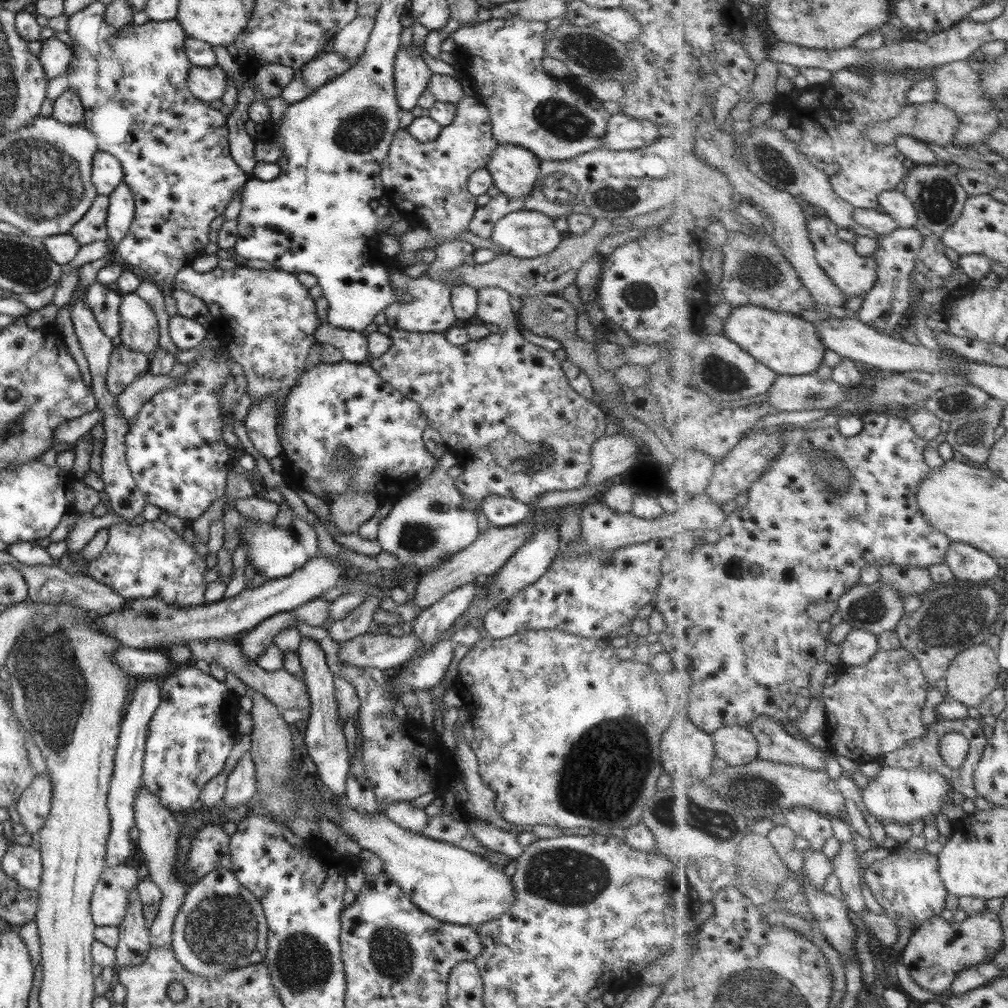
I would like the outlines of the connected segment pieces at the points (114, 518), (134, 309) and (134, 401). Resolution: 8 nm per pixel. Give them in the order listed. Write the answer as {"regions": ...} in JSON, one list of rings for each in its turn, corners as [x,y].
{"regions":[[[[113,512],[97,517],[91,516],[89,513],[77,513],[76,521],[64,540],[67,546],[67,555],[79,552],[101,528],[108,528],[123,522],[127,522],[127,520]]],[[[128,293],[121,295],[118,314],[120,344],[150,357],[159,340],[158,323],[151,308],[134,293]]],[[[148,372],[139,376],[116,397],[118,412],[128,422],[153,394],[175,388],[178,383],[182,383],[182,376],[172,379],[166,374],[153,376]]]]}

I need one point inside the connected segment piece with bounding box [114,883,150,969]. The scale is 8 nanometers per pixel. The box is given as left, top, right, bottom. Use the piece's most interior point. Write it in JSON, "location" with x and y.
{"location":[133,945]}

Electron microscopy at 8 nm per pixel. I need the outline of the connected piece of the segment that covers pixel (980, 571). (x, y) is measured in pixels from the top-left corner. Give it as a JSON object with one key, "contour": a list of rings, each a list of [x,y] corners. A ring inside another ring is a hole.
{"contour":[[[966,542],[951,543],[946,563],[951,567],[957,579],[972,583],[986,583],[997,578],[1000,564],[984,550]]]}

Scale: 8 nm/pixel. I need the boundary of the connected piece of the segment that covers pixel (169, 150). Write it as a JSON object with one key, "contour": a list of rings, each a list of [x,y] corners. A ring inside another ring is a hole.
{"contour":[[[92,1],[84,8],[77,10],[68,16],[65,32],[69,34],[72,40],[71,60],[69,60],[66,70],[67,88],[79,98],[83,107],[82,124],[87,130],[94,134],[97,150],[110,154],[119,161],[122,168],[122,181],[128,185],[134,200],[134,213],[128,233],[121,239],[116,250],[119,252],[120,260],[127,263],[129,268],[142,271],[151,277],[153,283],[172,285],[175,274],[185,266],[189,266],[196,256],[204,253],[204,248],[210,242],[207,240],[207,234],[210,232],[209,222],[223,213],[226,204],[233,198],[233,195],[244,186],[246,180],[250,177],[247,173],[241,171],[233,159],[228,149],[228,128],[226,118],[221,115],[217,109],[213,109],[203,104],[198,98],[195,98],[186,85],[188,69],[192,64],[188,62],[185,52],[183,52],[184,40],[186,34],[175,20],[152,21],[148,20],[145,24],[129,25],[126,29],[113,28],[108,25],[104,19],[105,5],[103,3]]]}

